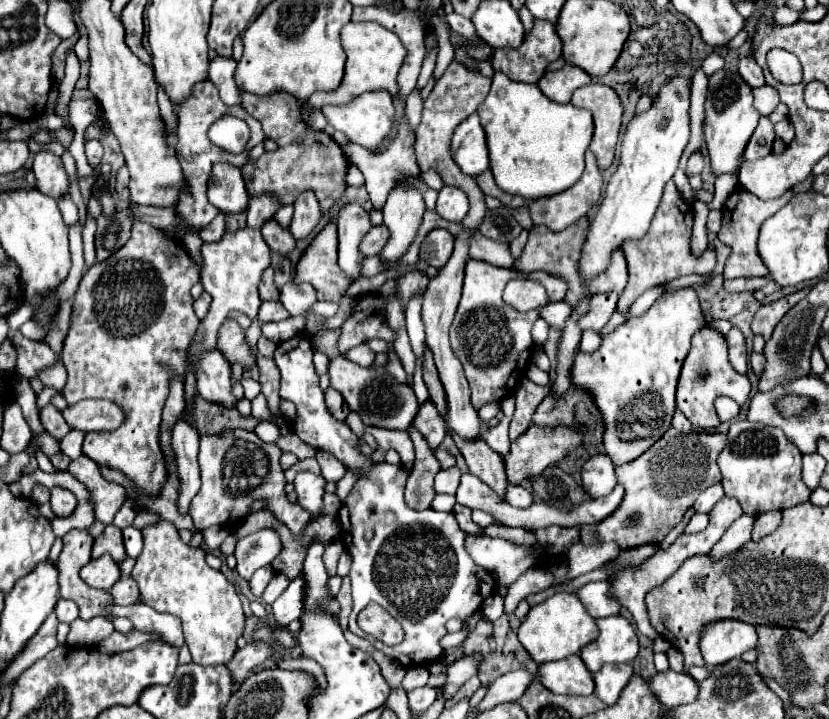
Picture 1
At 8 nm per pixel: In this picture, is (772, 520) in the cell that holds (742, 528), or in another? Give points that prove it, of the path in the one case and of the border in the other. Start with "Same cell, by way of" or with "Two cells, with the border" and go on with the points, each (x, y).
Two cells, with the border (753, 542), (752, 533), (756, 522), (755, 516)

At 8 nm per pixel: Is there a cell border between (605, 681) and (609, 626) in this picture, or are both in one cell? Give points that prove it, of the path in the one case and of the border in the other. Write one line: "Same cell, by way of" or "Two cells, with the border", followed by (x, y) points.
Two cells, with the border (593, 674), (596, 671), (599, 671), (601, 668), (603, 668), (605, 664), (631, 664)

